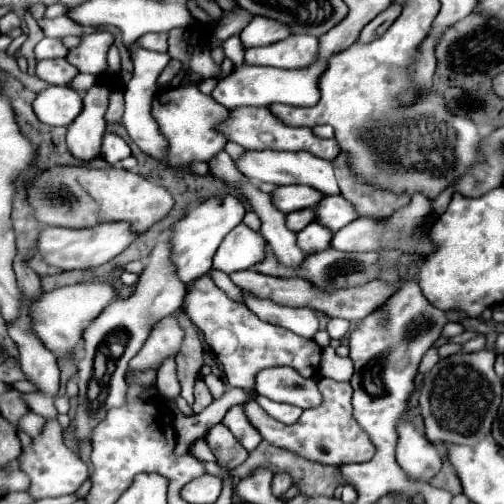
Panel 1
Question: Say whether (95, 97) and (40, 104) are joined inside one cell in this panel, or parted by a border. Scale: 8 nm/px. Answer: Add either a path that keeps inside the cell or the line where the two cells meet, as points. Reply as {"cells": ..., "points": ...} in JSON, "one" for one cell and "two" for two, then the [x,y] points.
{"cells":"two","points":[[68,126],[71,125],[73,121],[75,121],[75,119],[81,114],[81,111],[83,110],[83,93]]}

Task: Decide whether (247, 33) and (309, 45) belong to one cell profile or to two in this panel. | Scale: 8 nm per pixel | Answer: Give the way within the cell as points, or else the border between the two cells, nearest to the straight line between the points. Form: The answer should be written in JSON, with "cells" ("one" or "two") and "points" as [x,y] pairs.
{"cells":"two","points":[[245,50],[278,43],[283,41],[283,39],[287,39],[292,34]]}

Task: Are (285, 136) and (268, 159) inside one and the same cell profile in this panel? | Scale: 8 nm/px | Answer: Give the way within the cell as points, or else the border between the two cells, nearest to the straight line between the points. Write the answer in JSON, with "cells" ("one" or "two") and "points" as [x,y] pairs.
{"cells":"two","points":[[244,150],[275,150],[287,152],[307,151],[307,153],[312,153],[313,155],[315,155],[315,157],[320,157],[321,159],[332,161]]}

